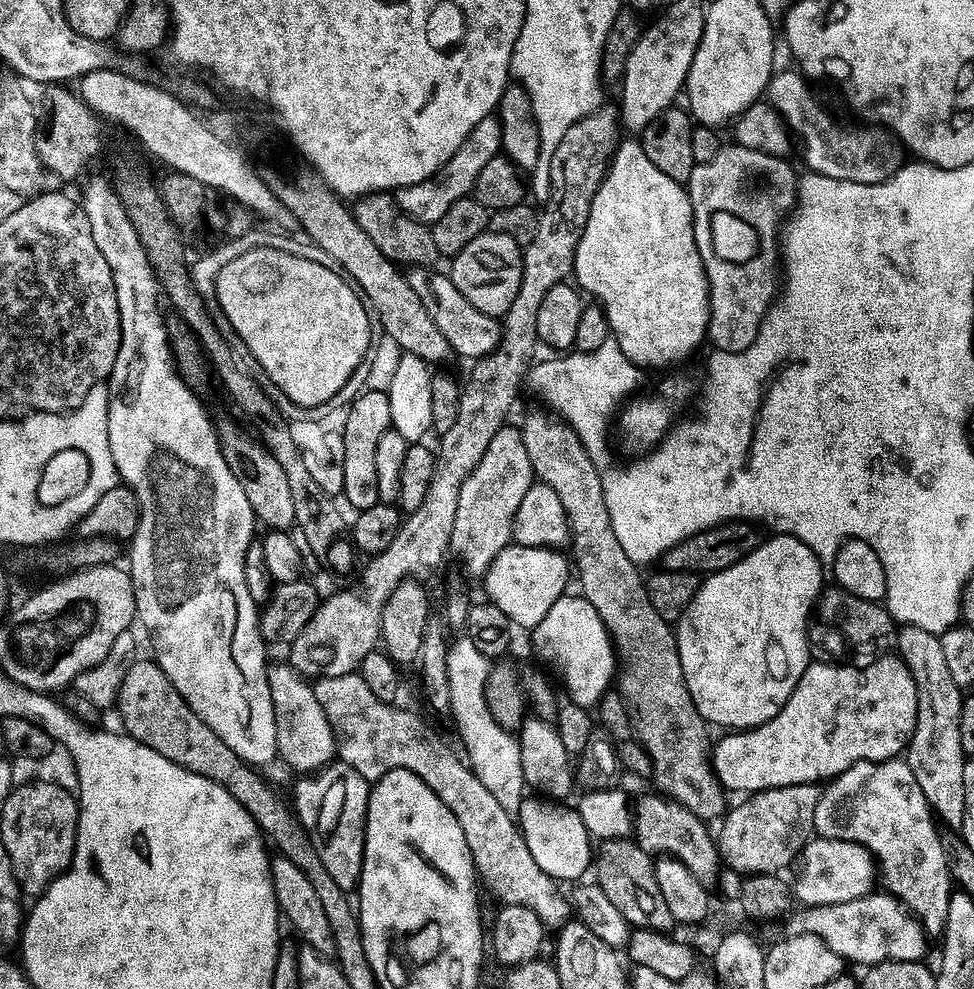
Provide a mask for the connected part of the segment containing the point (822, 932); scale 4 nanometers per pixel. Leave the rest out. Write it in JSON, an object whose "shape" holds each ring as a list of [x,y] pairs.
{"shape":[[[873,890],[850,902],[827,904],[817,908],[805,907],[801,916],[796,916],[789,922],[787,935],[822,938],[826,946],[830,946],[830,950],[834,950],[834,954],[841,956],[849,965],[871,966],[887,960],[923,961],[926,952],[923,925],[901,901],[896,901],[899,899],[895,895],[885,892]]]}

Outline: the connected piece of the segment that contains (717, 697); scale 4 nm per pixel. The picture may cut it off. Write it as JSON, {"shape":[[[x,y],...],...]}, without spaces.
{"shape":[[[772,534],[769,537],[769,540],[768,537],[761,539],[756,549],[750,554],[746,554],[738,562],[734,562],[734,566],[721,572],[705,575],[700,581],[700,587],[697,588],[694,598],[688,607],[680,613],[679,620],[675,621],[674,624],[676,645],[682,662],[682,674],[686,678],[690,698],[694,702],[698,714],[705,722],[709,725],[721,724],[724,730],[751,730],[769,724],[778,715],[784,703],[792,697],[794,686],[798,686],[802,674],[808,669],[810,663],[810,657],[808,657],[808,619],[811,616],[813,619],[814,609],[817,607],[820,593],[825,587],[825,569],[819,558],[810,550],[810,546],[806,546],[798,538],[783,534]]]}

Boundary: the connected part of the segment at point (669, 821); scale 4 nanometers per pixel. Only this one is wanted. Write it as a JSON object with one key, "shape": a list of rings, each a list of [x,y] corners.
{"shape":[[[648,794],[633,807],[633,835],[642,850],[651,856],[667,856],[678,859],[698,882],[704,887],[712,888],[718,883],[722,870],[722,858],[715,839],[707,830],[707,823],[675,800],[660,795]]]}

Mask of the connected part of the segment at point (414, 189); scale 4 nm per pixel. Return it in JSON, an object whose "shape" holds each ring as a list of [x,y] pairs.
{"shape":[[[495,115],[482,118],[482,122],[474,126],[462,146],[458,146],[456,153],[432,179],[424,180],[421,184],[411,184],[409,188],[401,188],[395,193],[394,199],[400,205],[401,212],[419,224],[436,224],[438,218],[442,218],[442,214],[454,206],[454,202],[465,199],[475,189],[478,174],[482,174],[484,167],[501,155],[503,139],[504,129],[500,127],[499,119]]]}

